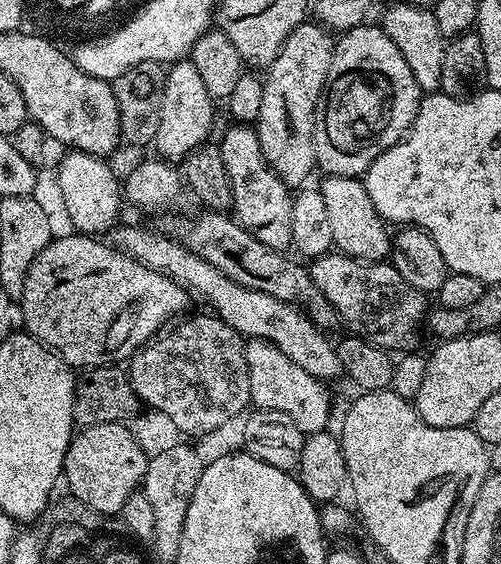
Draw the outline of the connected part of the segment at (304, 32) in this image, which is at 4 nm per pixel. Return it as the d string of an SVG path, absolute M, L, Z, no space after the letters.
M309 24L295 27L295 31L287 35L279 55L268 65L261 82L263 104L259 106L255 122L263 159L269 164L269 170L290 187L305 183L300 181L307 180L309 172L315 169L313 132L317 104L321 101L321 92L325 90L325 80L331 71L331 55L335 44L330 30L324 25Z

